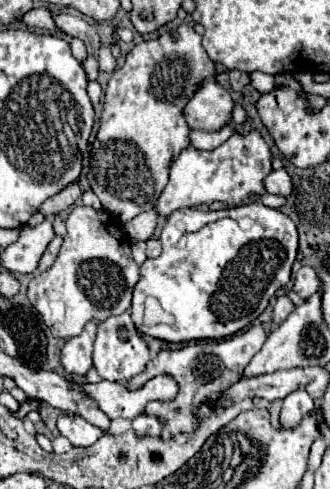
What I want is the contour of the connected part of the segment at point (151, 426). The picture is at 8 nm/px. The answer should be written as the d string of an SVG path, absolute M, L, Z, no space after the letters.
M138 416L132 420L132 430L136 436L158 436L162 424L154 416Z

